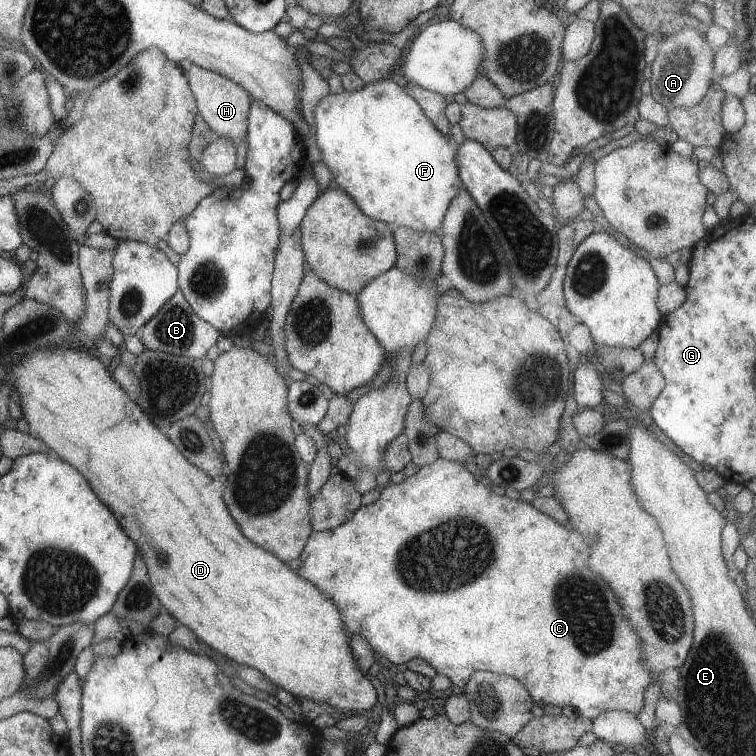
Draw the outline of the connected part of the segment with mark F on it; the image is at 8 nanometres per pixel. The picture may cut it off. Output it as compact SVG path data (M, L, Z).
M389 78L381 79L380 81L366 84L353 92L344 90L340 94L327 94L321 97L321 100L318 100L312 113L315 124L314 137L317 145L313 157L320 159L328 166L332 174L331 186L343 189L354 200L359 210L373 220L383 221L392 227L410 228L413 231L427 231L429 233L439 231L439 226L445 216L449 203L458 194L460 187L463 186L458 175L458 166L455 162L457 145L452 142L448 135L444 135L438 128L435 128L428 116L423 114L422 108L417 104L417 101L413 100L404 88L398 86Z

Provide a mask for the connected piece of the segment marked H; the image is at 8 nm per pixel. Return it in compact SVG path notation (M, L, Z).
M186 65L187 82L195 99L196 110L208 127L217 135L228 136L235 144L246 136L247 117L251 98L248 92L228 78L198 67Z

